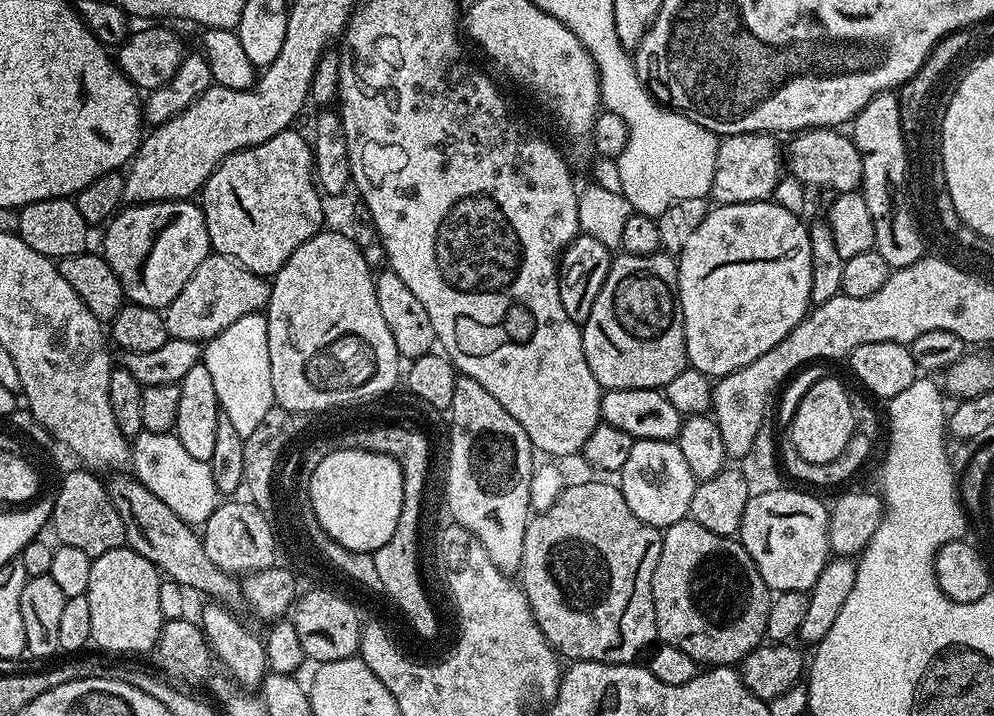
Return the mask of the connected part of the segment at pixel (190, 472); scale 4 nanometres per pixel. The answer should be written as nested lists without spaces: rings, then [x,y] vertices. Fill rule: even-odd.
[[[172,432],[138,433],[130,444],[130,472],[150,494],[166,502],[178,518],[193,526],[203,526],[222,502],[208,462],[190,455]]]

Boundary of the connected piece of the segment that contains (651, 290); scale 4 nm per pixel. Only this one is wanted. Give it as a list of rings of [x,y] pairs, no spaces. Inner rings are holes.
[[[664,250],[654,254],[624,252],[617,255],[606,274],[606,282],[602,282],[602,290],[598,290],[598,298],[594,298],[594,310],[590,310],[590,318],[586,318],[582,326],[582,346],[586,362],[601,389],[662,390],[673,378],[678,378],[678,374],[682,374],[682,370],[689,367],[689,362],[684,319],[680,309],[677,257]]]

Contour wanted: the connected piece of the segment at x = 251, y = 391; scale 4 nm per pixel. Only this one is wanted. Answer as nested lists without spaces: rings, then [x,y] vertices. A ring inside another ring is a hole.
[[[251,312],[238,318],[238,322],[230,322],[226,330],[203,345],[202,362],[206,370],[210,370],[220,411],[226,414],[226,418],[230,418],[230,423],[240,436],[248,436],[261,424],[262,418],[270,414],[276,402],[274,386],[270,382],[267,315]]]

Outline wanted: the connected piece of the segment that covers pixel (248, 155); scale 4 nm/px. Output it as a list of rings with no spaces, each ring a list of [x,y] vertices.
[[[296,130],[279,132],[258,146],[230,154],[212,171],[198,193],[211,251],[218,256],[228,256],[255,276],[265,278],[275,277],[276,272],[286,266],[290,254],[325,227],[324,204],[320,198],[322,192],[314,179],[313,145],[307,139],[304,141]]]

